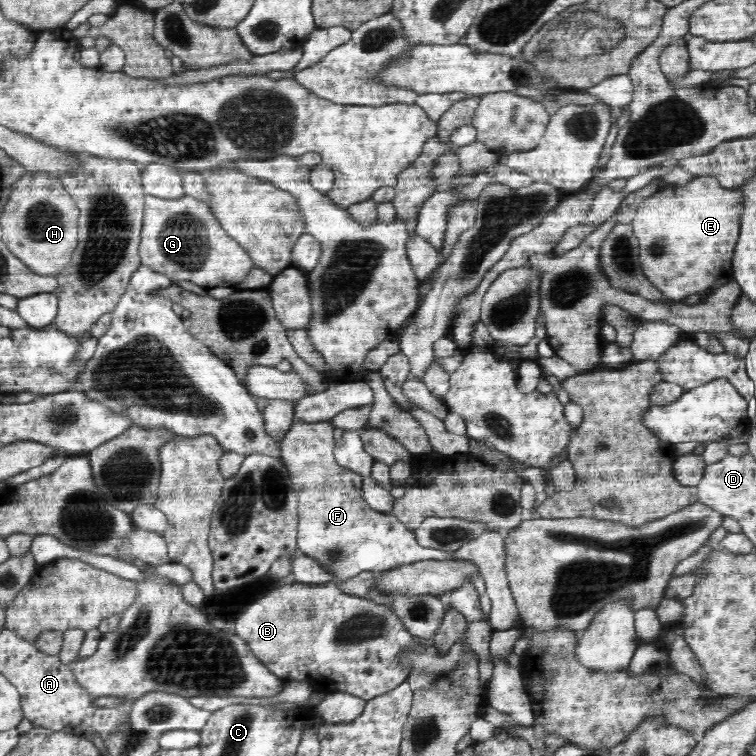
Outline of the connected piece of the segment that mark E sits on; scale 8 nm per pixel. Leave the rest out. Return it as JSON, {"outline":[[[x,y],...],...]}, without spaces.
{"outline":[[[695,176],[684,186],[669,184],[668,188],[643,199],[631,225],[638,239],[642,271],[662,296],[678,301],[690,294],[709,295],[733,278],[731,258],[739,237],[742,209],[741,190],[724,188],[713,176]]]}

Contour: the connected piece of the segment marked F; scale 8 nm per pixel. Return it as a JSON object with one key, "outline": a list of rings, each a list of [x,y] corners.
{"outline":[[[296,421],[280,440],[280,458],[286,454],[285,466],[299,503],[299,552],[316,559],[324,571],[340,579],[349,579],[364,571],[379,575],[402,563],[461,559],[451,551],[419,546],[415,533],[395,516],[370,508],[362,493],[364,478],[342,467],[334,458],[334,429],[331,421]]]}

